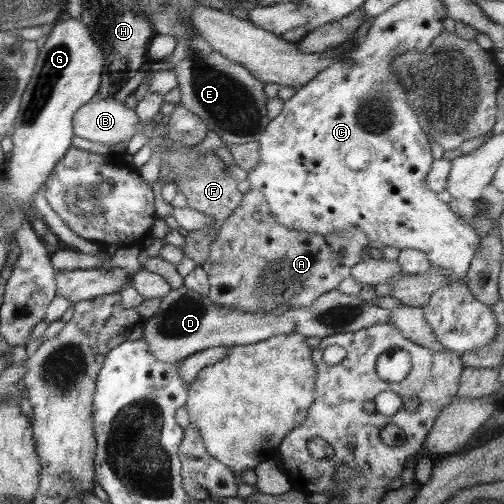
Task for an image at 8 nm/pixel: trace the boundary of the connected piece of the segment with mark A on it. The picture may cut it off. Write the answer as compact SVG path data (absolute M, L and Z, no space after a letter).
M249 188L243 195L241 203L217 229L213 241L209 243L207 259L200 267L207 273L209 289L207 297L226 308L239 312L249 312L254 316L280 316L287 310L308 308L323 293L335 290L337 285L349 277L351 267L361 261L361 253L368 247L367 236L357 228L335 230L330 234L315 234L289 230L275 222L271 216L263 194L257 188Z

